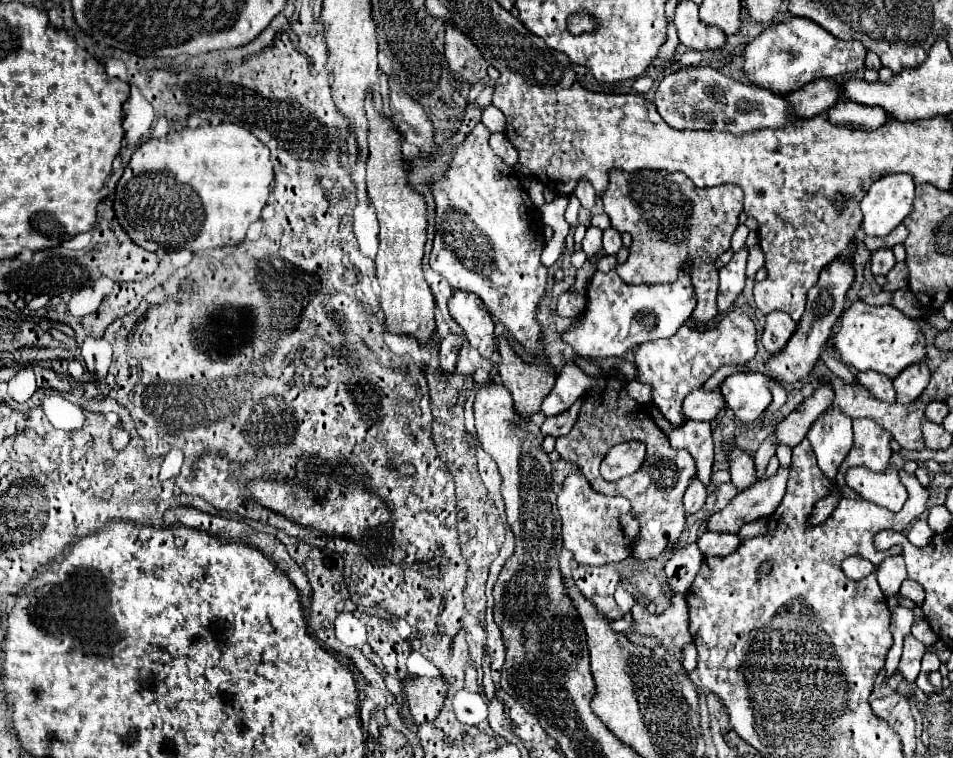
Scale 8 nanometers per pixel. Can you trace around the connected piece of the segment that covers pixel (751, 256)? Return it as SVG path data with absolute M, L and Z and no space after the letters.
M759 245L749 248L746 266L747 277L754 279L756 272L764 266L765 257Z

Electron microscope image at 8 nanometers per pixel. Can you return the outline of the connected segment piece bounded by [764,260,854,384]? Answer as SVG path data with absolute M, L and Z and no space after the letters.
M834 260L820 272L820 280L808 292L806 312L800 318L800 322L796 324L796 330L790 336L790 342L786 342L786 346L780 350L780 354L770 356L764 362L766 370L770 372L770 376L774 380L778 380L780 384L796 384L796 382L802 382L802 380L808 378L808 374L812 372L814 364L818 362L818 358L822 354L824 344L828 342L828 338L832 334L832 328L834 328L836 320L840 318L840 314L844 310L844 296L846 296L852 282L854 282L852 262Z

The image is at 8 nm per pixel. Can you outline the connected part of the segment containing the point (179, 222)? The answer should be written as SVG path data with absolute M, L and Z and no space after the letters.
M218 124L198 126L194 130L184 128L158 140L146 140L136 148L116 184L114 214L130 240L150 252L224 248L242 242L248 226L260 220L260 210L266 204L272 180L274 170L268 148L242 126Z

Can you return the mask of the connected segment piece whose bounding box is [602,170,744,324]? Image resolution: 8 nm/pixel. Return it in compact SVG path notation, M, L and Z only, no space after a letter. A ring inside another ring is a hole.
M612 172L610 186L602 196L602 202L606 214L612 220L612 228L630 232L632 236L628 260L616 266L618 276L626 284L666 284L674 282L684 266L690 264L690 278L698 300L692 312L692 320L700 324L712 322L718 314L716 260L730 248L730 238L738 228L738 216L744 210L742 190L734 184L716 186L716 192L698 188L682 172ZM668 224L678 224L678 228L672 230ZM678 230L682 230L680 236L674 236ZM690 234L694 238L690 238Z

